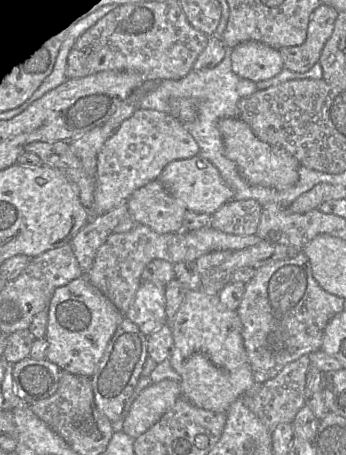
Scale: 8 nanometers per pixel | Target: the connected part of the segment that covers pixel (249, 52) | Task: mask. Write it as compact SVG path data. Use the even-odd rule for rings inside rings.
M254 41L233 48L231 63L236 75L254 83L271 79L284 68L278 50Z

